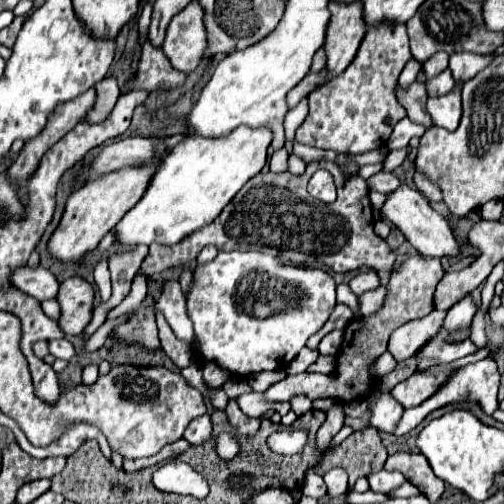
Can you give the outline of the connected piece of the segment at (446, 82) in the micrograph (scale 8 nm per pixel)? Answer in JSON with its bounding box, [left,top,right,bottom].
[426,69,454,97]

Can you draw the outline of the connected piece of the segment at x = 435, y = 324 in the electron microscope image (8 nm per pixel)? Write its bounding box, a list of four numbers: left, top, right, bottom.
[388,309,444,361]

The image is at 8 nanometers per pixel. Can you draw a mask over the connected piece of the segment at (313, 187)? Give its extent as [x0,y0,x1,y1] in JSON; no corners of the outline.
[308,169,336,203]

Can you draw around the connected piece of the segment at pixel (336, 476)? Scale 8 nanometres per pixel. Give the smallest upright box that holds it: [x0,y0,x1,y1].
[324,469,348,497]

